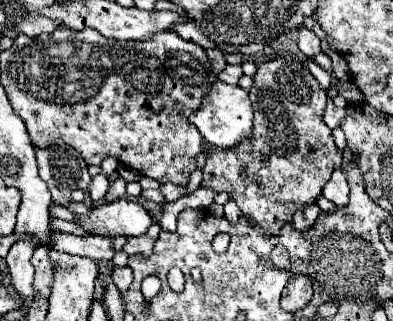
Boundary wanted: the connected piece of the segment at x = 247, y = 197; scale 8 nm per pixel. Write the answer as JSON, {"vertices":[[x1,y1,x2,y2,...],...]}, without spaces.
{"vertices":[[274,58,260,64,252,80,254,86,250,88,250,98,252,108,256,110,252,138,248,138,248,142,240,142,236,150,216,150,210,146,204,164,202,188,226,192,252,224,260,226,264,234,272,236,278,234,284,224,290,224,296,212,314,204,322,196,322,188,330,180,332,170,342,166,342,152,336,148,330,128,322,118,328,100,326,90,310,74,306,64,292,58]]}

